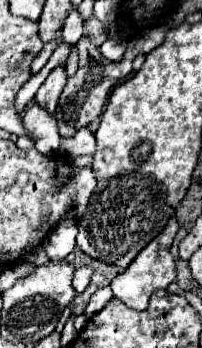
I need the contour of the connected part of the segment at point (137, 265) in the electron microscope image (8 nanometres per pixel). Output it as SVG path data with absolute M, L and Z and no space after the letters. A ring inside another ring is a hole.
M170 219L166 229L138 253L138 257L132 261L132 265L124 273L114 277L114 283L110 283L110 287L112 287L116 299L120 299L122 303L126 303L128 307L132 307L136 311L144 311L148 307L148 299L152 297L152 293L156 293L158 289L166 289L172 281L176 281L174 257L170 255L170 245L172 245L176 231L178 231L178 223L176 223L176 219Z

